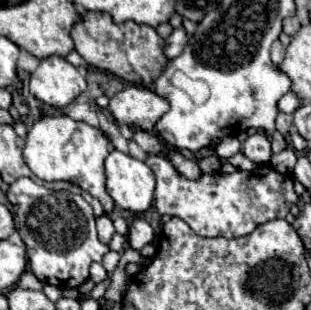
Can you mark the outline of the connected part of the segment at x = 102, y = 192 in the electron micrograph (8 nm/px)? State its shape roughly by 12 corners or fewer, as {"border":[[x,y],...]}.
{"border":[[68,115],[42,117],[24,161],[42,181],[70,181],[100,199],[110,139]]}

